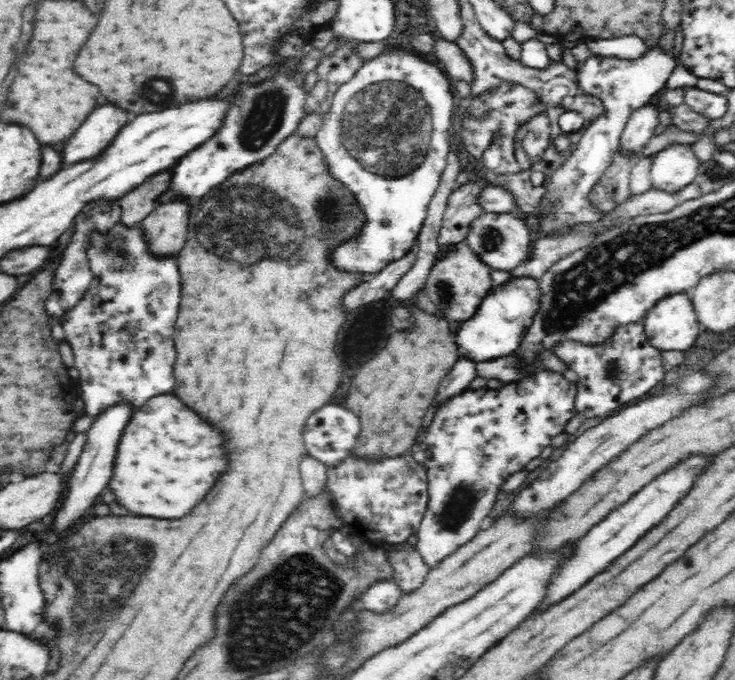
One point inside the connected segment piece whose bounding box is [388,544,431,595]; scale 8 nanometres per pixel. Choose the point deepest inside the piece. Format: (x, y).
(411, 571)

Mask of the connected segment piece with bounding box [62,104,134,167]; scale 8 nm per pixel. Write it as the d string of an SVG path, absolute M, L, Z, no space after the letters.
M114 104L96 106L86 122L76 129L64 146L63 164L93 158L112 144L117 132L132 120L132 112Z

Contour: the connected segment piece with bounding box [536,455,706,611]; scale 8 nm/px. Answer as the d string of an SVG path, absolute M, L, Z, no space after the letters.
M706 455L690 456L688 459L670 468L667 472L660 474L655 480L643 486L630 500L610 512L604 520L601 520L596 526L582 537L582 541L578 544L578 550L574 554L574 558L570 560L555 576L552 584L548 584L550 594L544 599L536 611L545 609L548 605L554 604L569 593L573 593L581 585L592 580L597 573L605 569L617 556L620 556L625 549L629 549L641 536L644 536L648 529L661 521L670 509L677 504L678 501L687 493L693 484L694 470L701 466L706 460Z

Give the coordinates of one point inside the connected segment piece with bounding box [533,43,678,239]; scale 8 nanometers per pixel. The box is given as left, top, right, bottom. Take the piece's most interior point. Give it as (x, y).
(624, 86)

